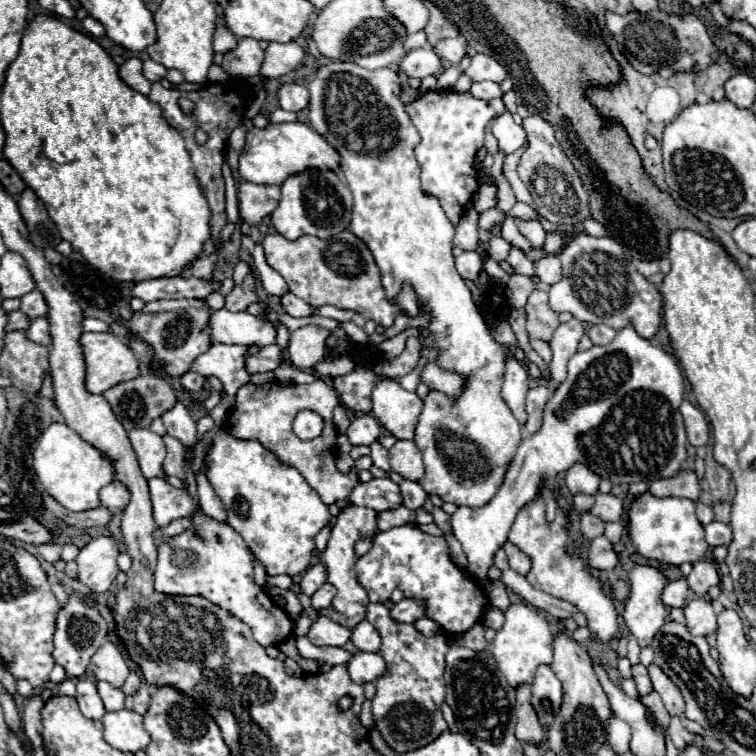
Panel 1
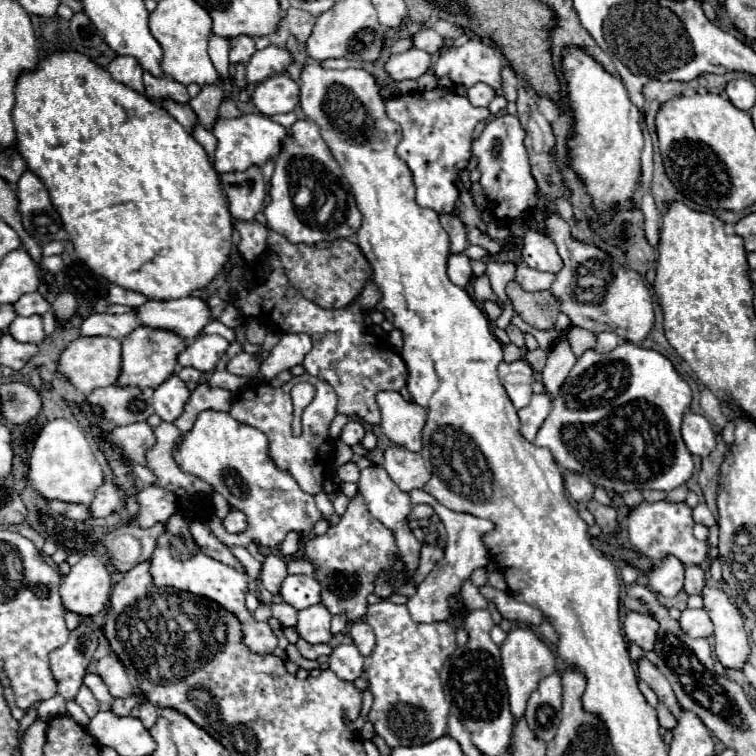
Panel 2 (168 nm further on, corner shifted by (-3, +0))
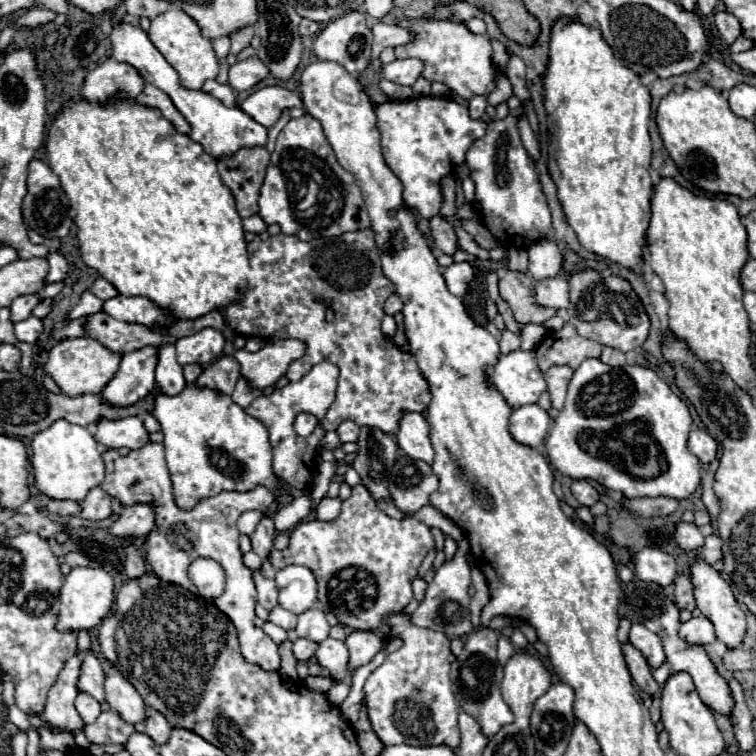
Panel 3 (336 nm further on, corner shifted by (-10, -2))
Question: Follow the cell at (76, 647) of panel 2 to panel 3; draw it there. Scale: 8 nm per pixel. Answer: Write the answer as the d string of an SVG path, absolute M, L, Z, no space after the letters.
M86 653L74 655L64 665L62 673L58 675L58 681L52 685L48 693L48 701L42 713L38 717L60 731L74 735L74 747L76 749L88 749L88 739L84 735L84 721L78 717L78 711L74 709L74 697L78 695L78 689L74 689L74 681L78 681L78 665L82 663L82 657Z

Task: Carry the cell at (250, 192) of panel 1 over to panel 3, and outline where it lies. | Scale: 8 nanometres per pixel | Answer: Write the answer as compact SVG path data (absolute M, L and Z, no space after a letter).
M242 147L234 155L218 159L218 171L236 199L240 217L258 213L258 189L266 173L270 153L266 147Z

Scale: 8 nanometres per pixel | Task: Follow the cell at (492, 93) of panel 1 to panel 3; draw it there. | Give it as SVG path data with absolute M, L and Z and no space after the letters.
M478 95L478 97L472 97L468 101L468 111L470 111L470 117L472 119L482 119L486 115L486 107L488 107L488 101L486 97Z

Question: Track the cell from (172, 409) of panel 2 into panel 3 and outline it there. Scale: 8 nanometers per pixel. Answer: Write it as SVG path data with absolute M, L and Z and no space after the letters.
M172 343L158 345L158 365L156 365L156 385L162 385L166 393L178 393L186 379L182 377L182 367L176 361L176 349Z

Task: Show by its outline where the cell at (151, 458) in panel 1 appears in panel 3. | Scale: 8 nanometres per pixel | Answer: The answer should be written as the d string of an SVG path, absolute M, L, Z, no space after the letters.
M136 415L122 417L122 419L106 419L100 417L94 427L94 439L104 447L128 447L140 449L148 443L148 433L142 425L142 419Z

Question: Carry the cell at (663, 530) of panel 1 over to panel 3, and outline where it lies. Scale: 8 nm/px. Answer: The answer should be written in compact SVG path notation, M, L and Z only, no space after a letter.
M684 521L678 523L674 537L676 537L676 543L684 551L694 551L704 545L704 535L700 533L700 529L694 523L684 523Z

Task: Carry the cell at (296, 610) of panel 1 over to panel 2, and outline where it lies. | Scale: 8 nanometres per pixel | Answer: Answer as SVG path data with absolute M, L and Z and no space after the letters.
M321 603L315 607L307 607L299 611L297 631L307 643L329 643L331 633L331 613Z

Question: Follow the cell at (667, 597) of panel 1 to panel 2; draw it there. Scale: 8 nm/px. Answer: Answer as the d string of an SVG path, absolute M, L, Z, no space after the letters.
M665 557L661 559L651 571L649 571L649 585L655 593L663 597L677 597L683 591L685 583L685 565L677 557Z

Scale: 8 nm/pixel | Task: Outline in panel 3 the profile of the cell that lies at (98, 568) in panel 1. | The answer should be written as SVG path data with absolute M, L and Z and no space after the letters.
M74 567L62 581L62 587L58 591L60 595L60 613L58 613L58 631L62 633L72 633L72 631L82 631L78 633L76 641L76 653L88 651L90 649L90 635L88 629L94 629L96 625L102 623L102 619L110 613L112 601L114 601L114 581L104 569L92 569L92 567Z

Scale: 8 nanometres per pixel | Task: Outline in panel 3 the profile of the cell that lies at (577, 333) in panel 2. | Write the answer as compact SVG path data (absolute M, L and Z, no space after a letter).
M566 323L560 331L546 335L542 343L534 349L536 361L542 371L550 369L552 365L568 365L572 369L578 369L584 359L598 359L600 353L602 345L580 337L570 323Z

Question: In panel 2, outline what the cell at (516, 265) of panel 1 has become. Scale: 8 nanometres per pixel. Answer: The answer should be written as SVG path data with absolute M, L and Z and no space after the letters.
M519 265L517 267L517 283L525 289L525 291L543 291L549 289L553 283L555 275L553 273L543 273L543 271L535 271L527 265Z

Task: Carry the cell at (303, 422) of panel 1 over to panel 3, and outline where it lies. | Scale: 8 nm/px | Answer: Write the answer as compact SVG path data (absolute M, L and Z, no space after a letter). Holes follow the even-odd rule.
M362 229L354 233L346 233L340 237L330 237L330 239L310 239L310 241L300 241L296 235L270 235L266 231L258 233L254 241L248 243L248 255L250 255L250 265L254 267L254 281L252 287L244 293L242 301L232 303L226 307L226 321L228 327L232 329L234 335L244 335L244 337L262 337L270 335L274 337L294 337L302 339L306 343L306 353L292 361L286 377L288 379L302 379L312 365L320 361L330 361L338 367L338 387L336 387L336 399L328 407L326 415L322 421L316 421L314 415L300 413L296 417L296 431L298 435L310 435L316 429L316 423L320 423L326 431L334 431L340 421L354 421L358 425L370 425L378 427L384 433L396 433L400 419L404 413L422 413L430 399L432 393L428 389L428 381L422 377L414 357L402 349L398 349L384 333L380 331L380 323L384 319L384 301L394 293L394 283L386 279L380 267L380 251L374 239L372 229ZM326 311L334 311L334 319L326 321Z

